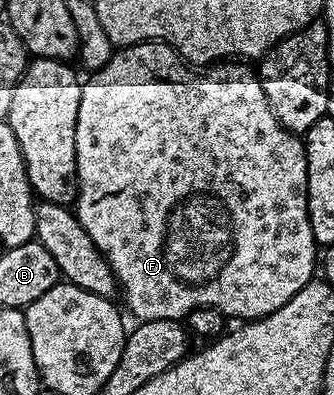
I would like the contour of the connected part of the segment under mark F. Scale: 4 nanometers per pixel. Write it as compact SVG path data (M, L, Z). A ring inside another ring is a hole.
M149 41L149 42L147 42L147 43L136 43L136 44L134 44L134 46L132 46L132 47L122 47L122 48L119 48L119 50L117 50L117 51L116 51L116 52L115 52L115 54L113 54L113 57L112 57L112 59L111 59L111 60L109 60L109 62L108 62L108 63L107 63L107 64L105 64L105 66L104 66L104 67L103 67L103 68L101 68L101 69L100 69L100 70L97 70L97 71L96 71L96 72L95 72L95 74L93 74L93 75L92 75L92 76L91 76L91 77L93 77L93 79L92 79L92 80L90 80L90 81L89 81L89 83L88 83L88 80L87 80L87 82L85 82L85 83L84 83L84 84L83 84L83 86L81 86L81 89L80 89L80 104L79 104L79 105L78 105L78 125L77 125L77 126L76 126L76 197L75 197L75 200L74 200L74 210L75 210L75 212L76 212L76 216L77 216L77 217L78 217L78 221L79 221L79 222L80 222L80 224L81 224L81 225L82 225L82 229L84 229L84 230L85 230L85 231L86 231L86 233L88 233L88 234L89 234L89 235L90 235L90 241L92 241L92 242L93 242L93 243L94 243L94 245L95 245L95 246L96 246L96 248L98 248L98 250L99 250L99 251L101 251L101 253L102 253L102 254L103 254L103 255L104 255L104 260L106 260L106 261L107 261L107 263L108 263L108 264L109 264L109 265L110 265L110 269L111 269L111 270L112 270L112 271L113 271L113 272L114 272L114 274L115 274L115 275L116 275L116 282L117 282L117 284L118 284L118 291L119 291L119 294L120 294L120 295L121 295L121 296L122 296L122 295L123 295L123 294L124 294L124 303L125 303L125 304L124 304L124 303L123 303L123 306L124 306L124 307L125 307L125 308L126 308L126 311L127 311L127 307L126 307L126 306L128 306L128 311L129 311L129 313L130 313L130 314L132 314L132 315L133 315L133 317L134 317L134 318L133 318L133 320L136 320L136 321L162 321L162 320L163 320L163 319L175 319L175 320L177 320L177 321L180 321L180 320L183 320L183 319L184 319L184 318L185 318L185 317L187 317L187 316L188 316L188 314L189 314L189 313L191 313L191 312L192 312L192 311L193 311L193 310L194 310L194 309L198 309L198 308L199 308L199 307L213 307L213 308L214 308L214 309L218 309L218 310L219 310L219 311L221 311L221 312L222 312L222 313L223 313L223 314L224 314L224 316L226 316L226 317L231 317L231 318L232 318L232 315L233 315L233 317L234 317L234 318L236 318L236 319L240 319L240 320L236 320L236 321L255 321L255 320L258 320L258 319L260 319L260 318L262 318L262 317L263 317L263 316L264 316L264 315L269 315L269 314L270 314L270 313L274 313L274 312L275 312L275 311L277 311L277 310L278 310L278 309L282 309L282 305L286 305L286 301L290 301L290 297L294 297L294 293L298 293L298 292L299 292L299 291L300 291L300 290L301 290L301 289L302 289L302 288L303 288L303 287L305 287L305 286L306 286L306 284L308 284L308 282L310 282L310 281L311 281L311 280L312 280L312 279L313 279L313 278L314 278L314 276L315 276L315 275L316 275L316 274L317 274L317 271L318 271L318 251L317 251L317 255L316 255L316 250L318 250L318 244L317 244L317 242L316 242L316 238L315 238L315 237L314 237L314 233L313 233L313 232L312 232L312 230L311 230L311 229L310 229L310 217L309 217L309 216L308 216L308 162L307 162L307 161L306 161L306 153L305 153L305 152L304 152L304 140L303 140L303 138L301 138L301 136L300 136L300 135L299 135L299 134L296 134L296 133L293 133L293 132L291 132L291 131L287 131L287 130L286 130L286 128L284 128L284 127L283 127L283 126L282 126L282 124L280 124L280 123L279 123L279 121L277 121L277 119L276 119L276 118L275 118L275 117L274 117L274 113L273 113L273 112L272 112L272 110L271 110L271 109L270 109L270 105L269 105L269 104L268 104L268 102L267 102L267 101L266 101L266 93L262 93L262 85L261 85L261 84L260 84L260 77L259 77L259 74L257 74L257 72L256 72L256 71L255 71L255 70L253 70L253 68L252 68L252 71L251 71L251 69L250 69L250 68L248 68L248 67L251 67L251 66L249 66L249 64L248 64L248 63L247 63L247 62L244 62L244 61L220 61L220 62L217 62L217 63L216 63L216 64L215 64L215 65L212 65L212 66L209 66L209 67L208 67L208 68L207 68L207 69L193 69L193 68L192 68L192 67L191 67L191 66L189 66L189 64L188 64L188 63L187 63L187 62L185 62L185 60L183 60L183 59L181 59L181 58L180 58L180 56L179 56L179 55L177 55L177 54L176 54L176 51L175 51L175 50L174 50L174 49L173 49L173 48L172 48L172 47L169 47L169 46L168 46L168 44L167 44L167 43L162 43L162 42L159 42L159 41Z

